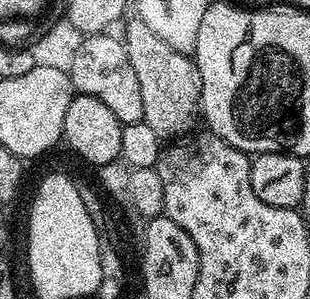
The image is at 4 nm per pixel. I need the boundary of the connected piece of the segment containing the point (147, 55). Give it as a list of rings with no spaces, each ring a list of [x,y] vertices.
[[[140,17],[132,19],[125,28],[123,39],[142,91],[143,121],[162,140],[186,135],[200,117],[201,79],[196,61],[186,53],[172,50]]]

